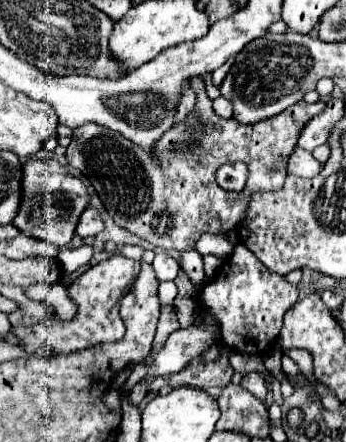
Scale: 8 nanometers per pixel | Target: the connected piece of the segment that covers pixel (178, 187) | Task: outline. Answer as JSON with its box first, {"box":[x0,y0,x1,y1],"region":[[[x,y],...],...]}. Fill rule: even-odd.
{"box":[65,78,325,252],"region":[[[191,78],[189,88],[197,94],[193,112],[197,112],[207,126],[203,136],[185,134],[185,122],[181,122],[157,142],[157,156],[151,158],[149,152],[119,132],[91,122],[73,130],[75,134],[65,154],[69,166],[81,170],[91,180],[119,226],[129,228],[129,232],[155,248],[181,252],[195,250],[197,240],[205,232],[227,234],[233,230],[243,220],[253,192],[275,192],[285,184],[287,158],[295,148],[297,132],[309,116],[315,116],[325,106],[323,100],[313,104],[301,100],[261,124],[243,126],[237,124],[235,118],[221,118],[213,112],[203,78]],[[229,162],[245,162],[249,168],[249,178],[241,192],[227,192],[215,182],[217,168]]]}

